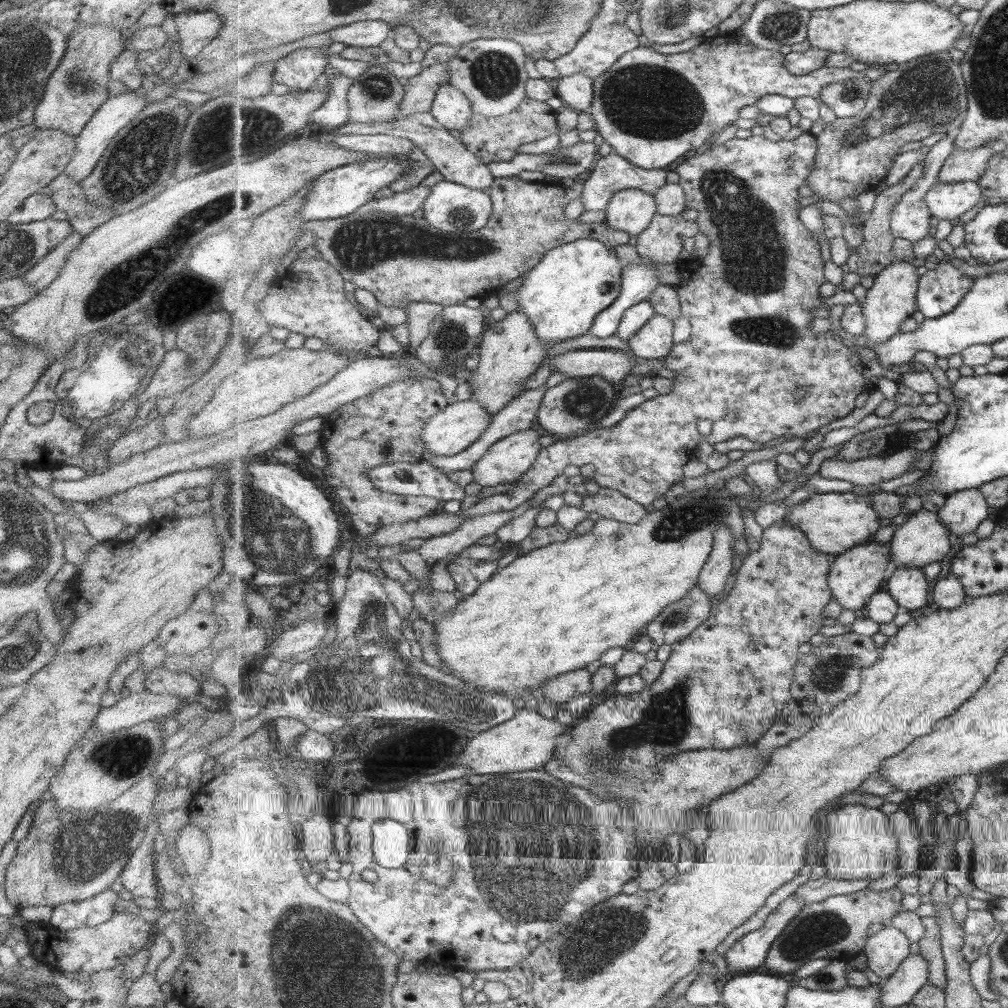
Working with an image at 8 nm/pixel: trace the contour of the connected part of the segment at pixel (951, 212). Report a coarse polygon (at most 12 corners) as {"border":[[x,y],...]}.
{"border":[[937,181],[926,196],[933,216],[955,220],[983,196],[975,181]]}

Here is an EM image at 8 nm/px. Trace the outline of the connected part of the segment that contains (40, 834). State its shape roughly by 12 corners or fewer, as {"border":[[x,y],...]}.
{"border":[[162,782],[101,809],[36,803],[5,871],[18,908],[109,888]]}

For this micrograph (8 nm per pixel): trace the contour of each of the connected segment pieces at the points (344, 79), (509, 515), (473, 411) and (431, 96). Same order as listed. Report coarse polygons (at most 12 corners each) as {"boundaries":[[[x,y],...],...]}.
{"boundaries":[[[329,77],[330,93],[312,120],[335,130],[350,122],[354,78]],[[515,512],[467,518],[418,551],[433,564],[477,544],[515,519]],[[473,399],[432,416],[422,439],[434,456],[480,440],[494,414]],[[447,62],[408,79],[395,119],[432,112],[436,92],[449,82]]]}

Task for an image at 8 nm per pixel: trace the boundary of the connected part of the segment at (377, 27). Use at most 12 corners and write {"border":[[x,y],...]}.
{"border":[[367,20],[334,28],[332,42],[379,47],[391,24]]}

